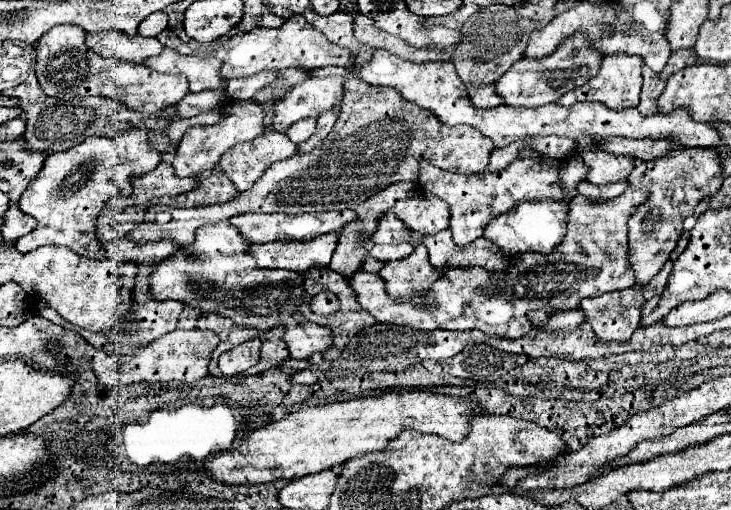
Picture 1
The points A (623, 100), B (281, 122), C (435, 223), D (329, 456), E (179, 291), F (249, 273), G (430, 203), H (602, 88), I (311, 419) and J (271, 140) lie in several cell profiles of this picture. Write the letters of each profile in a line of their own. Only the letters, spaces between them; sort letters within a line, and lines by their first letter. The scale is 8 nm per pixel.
A H
B
C G
D I
E F
J

